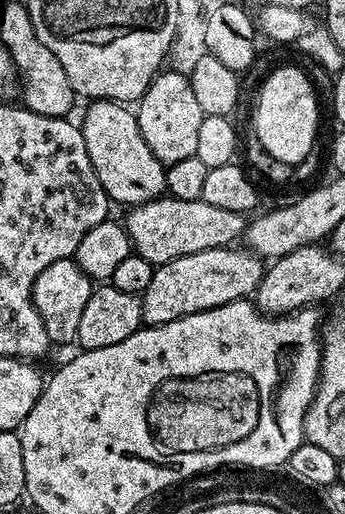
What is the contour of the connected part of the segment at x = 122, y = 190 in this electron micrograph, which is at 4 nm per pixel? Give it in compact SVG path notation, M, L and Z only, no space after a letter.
M93 99L88 105L85 118L79 121L81 134L87 143L87 155L91 155L91 167L95 167L95 175L99 175L99 183L110 202L117 204L118 201L124 207L132 207L162 196L165 193L166 166L155 159L151 147L143 143L136 112L119 101Z

